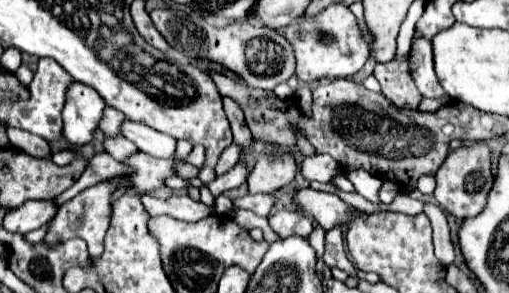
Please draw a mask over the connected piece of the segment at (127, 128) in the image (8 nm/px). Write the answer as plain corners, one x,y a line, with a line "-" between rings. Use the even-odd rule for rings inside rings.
124,120
122,126
122,136
126,136
128,140
132,140
140,152
146,152
150,156
156,156
156,158
170,158
174,156
174,150
176,150
176,140
168,134
162,134
162,132
156,132
144,124
136,124
132,120

